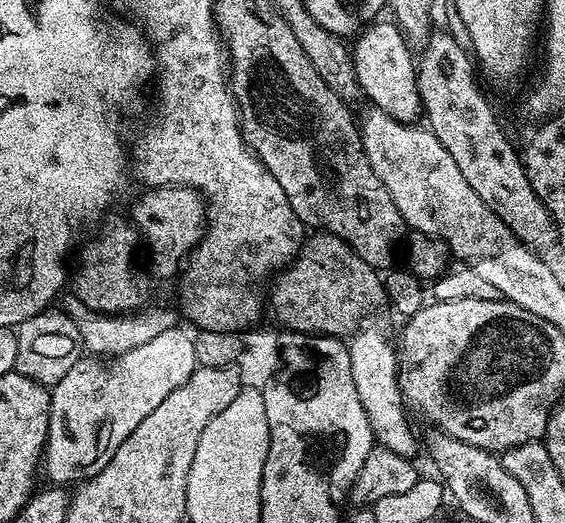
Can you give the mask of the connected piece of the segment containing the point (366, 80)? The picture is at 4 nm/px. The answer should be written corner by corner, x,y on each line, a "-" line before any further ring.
386,19
376,20
367,26
354,38
353,48
351,49
351,58
355,64
355,74
357,83
364,98
371,100
370,104
376,109
385,111
391,117
398,121
415,123
420,120
421,106
419,104
419,78
417,76
417,61
411,52
412,46
406,37
399,31
399,26
394,20

